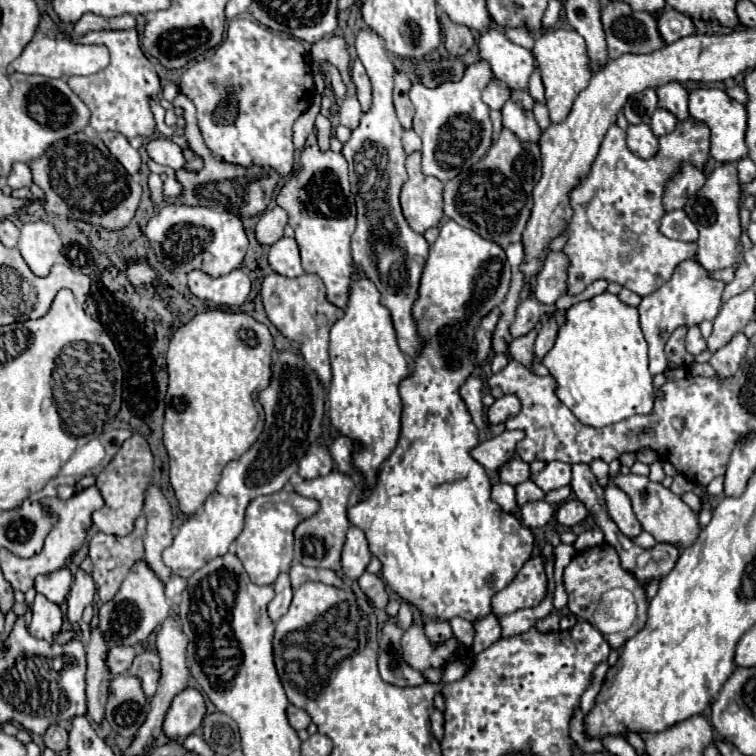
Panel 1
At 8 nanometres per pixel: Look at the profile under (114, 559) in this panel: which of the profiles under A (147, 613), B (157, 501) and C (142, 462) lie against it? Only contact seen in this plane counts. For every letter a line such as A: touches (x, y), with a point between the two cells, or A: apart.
A: touches (123, 581)
B: touches (144, 534)
C: touches (117, 535)

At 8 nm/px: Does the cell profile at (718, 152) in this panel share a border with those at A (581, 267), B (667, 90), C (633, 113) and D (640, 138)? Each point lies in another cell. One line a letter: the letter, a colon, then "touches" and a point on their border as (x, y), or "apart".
A: touches (708, 131)
B: touches (688, 104)
C: apart
D: apart

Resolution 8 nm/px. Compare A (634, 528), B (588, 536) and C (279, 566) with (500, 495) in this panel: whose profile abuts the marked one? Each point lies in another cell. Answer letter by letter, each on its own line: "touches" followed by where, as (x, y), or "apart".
A: apart
B: apart
C: apart

